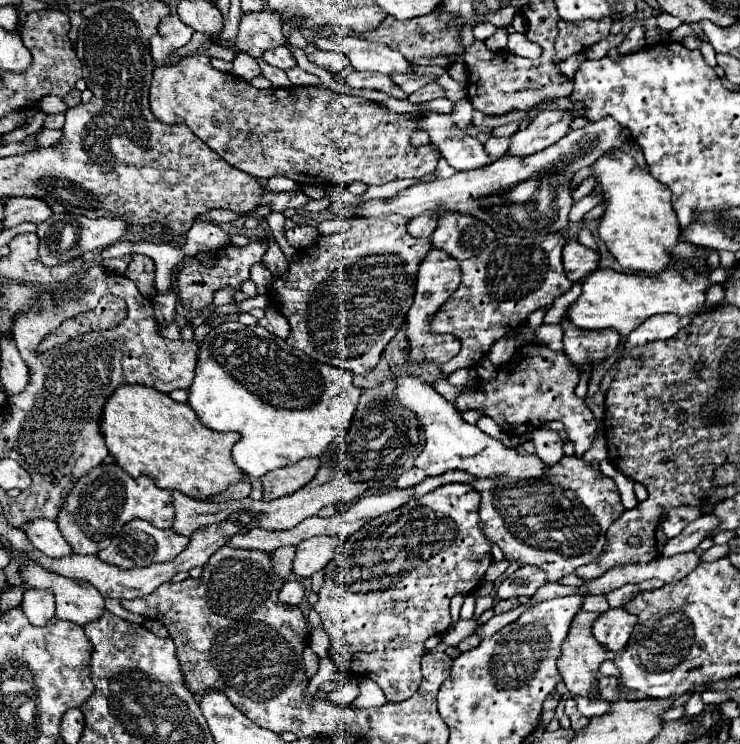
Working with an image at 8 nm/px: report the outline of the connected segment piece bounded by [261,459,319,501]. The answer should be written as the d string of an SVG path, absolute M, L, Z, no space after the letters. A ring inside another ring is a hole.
M301 459L291 467L281 467L273 469L267 475L261 477L263 485L263 499L271 501L277 497L285 497L301 489L303 485L313 479L313 475L319 469L319 459Z

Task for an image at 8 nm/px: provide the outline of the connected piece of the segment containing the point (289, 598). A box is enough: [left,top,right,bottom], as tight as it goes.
[279,579,305,605]

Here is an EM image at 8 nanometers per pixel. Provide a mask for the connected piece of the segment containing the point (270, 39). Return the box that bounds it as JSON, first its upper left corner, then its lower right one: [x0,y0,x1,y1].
[235,11,285,59]

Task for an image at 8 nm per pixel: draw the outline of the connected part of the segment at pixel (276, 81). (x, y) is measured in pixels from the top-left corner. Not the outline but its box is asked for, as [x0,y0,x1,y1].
[259,59,291,89]

